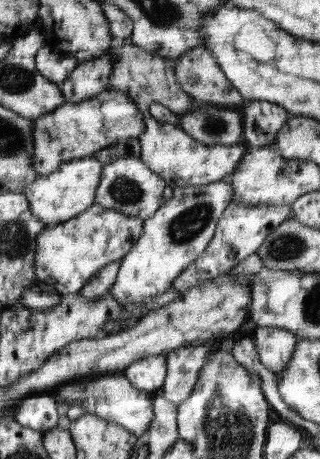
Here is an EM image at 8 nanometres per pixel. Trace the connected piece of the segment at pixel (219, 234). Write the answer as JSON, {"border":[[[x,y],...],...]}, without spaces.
{"border":[[[230,202],[222,213],[220,221],[216,225],[216,232],[206,250],[200,253],[198,258],[192,261],[180,273],[178,278],[174,279],[172,286],[180,291],[186,291],[189,287],[196,286],[200,281],[216,278],[216,276],[220,276],[224,272],[229,272],[245,258],[258,252],[258,248],[260,248],[268,234],[286,219],[291,218],[292,214],[292,206],[290,204],[250,208],[250,206],[240,204],[240,202]]]}

